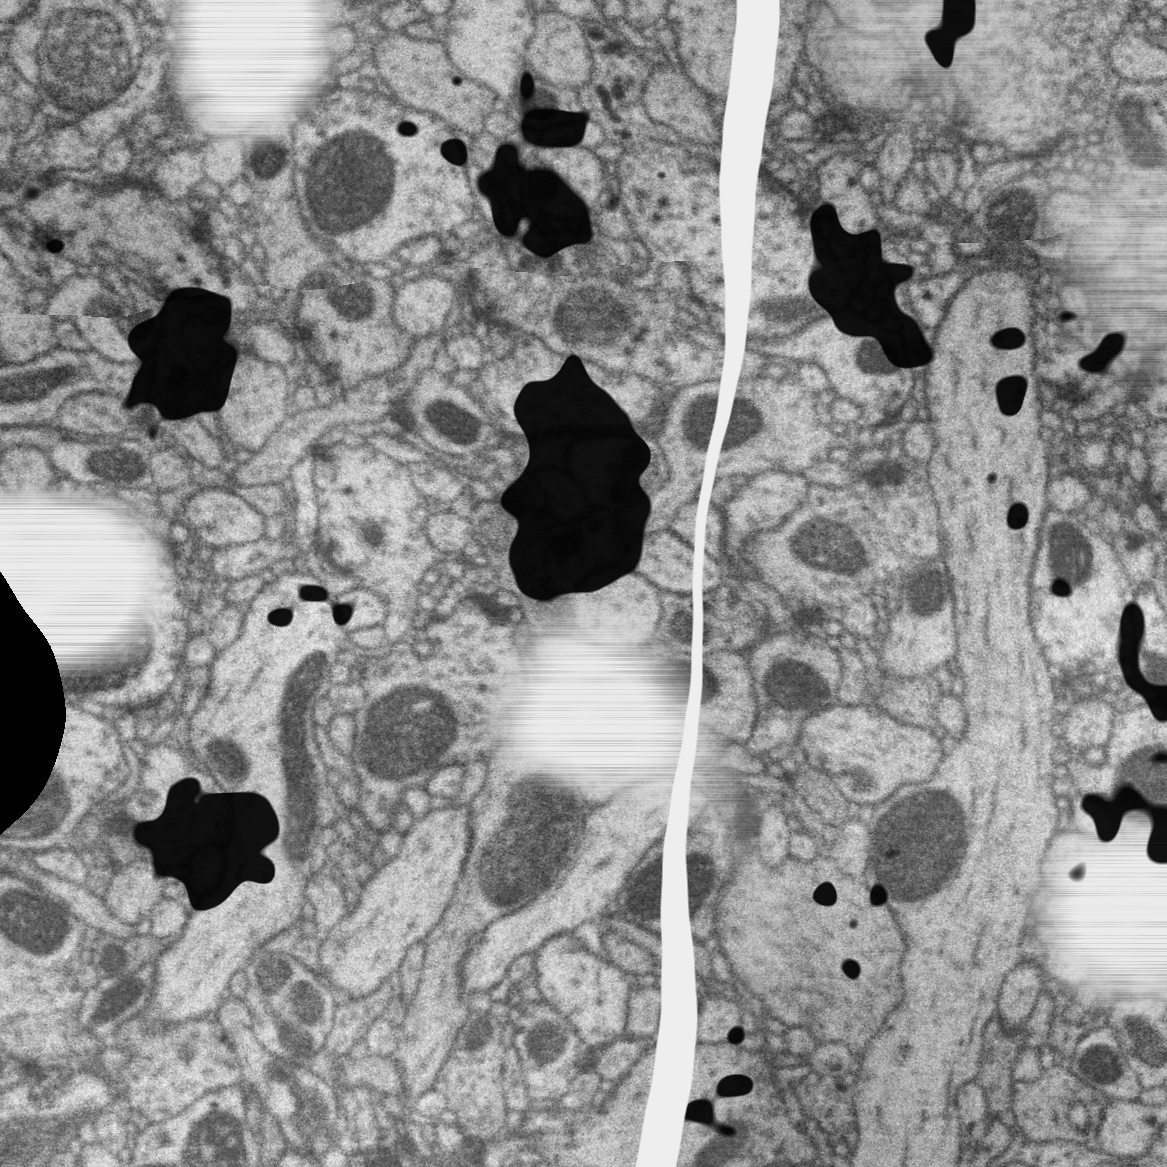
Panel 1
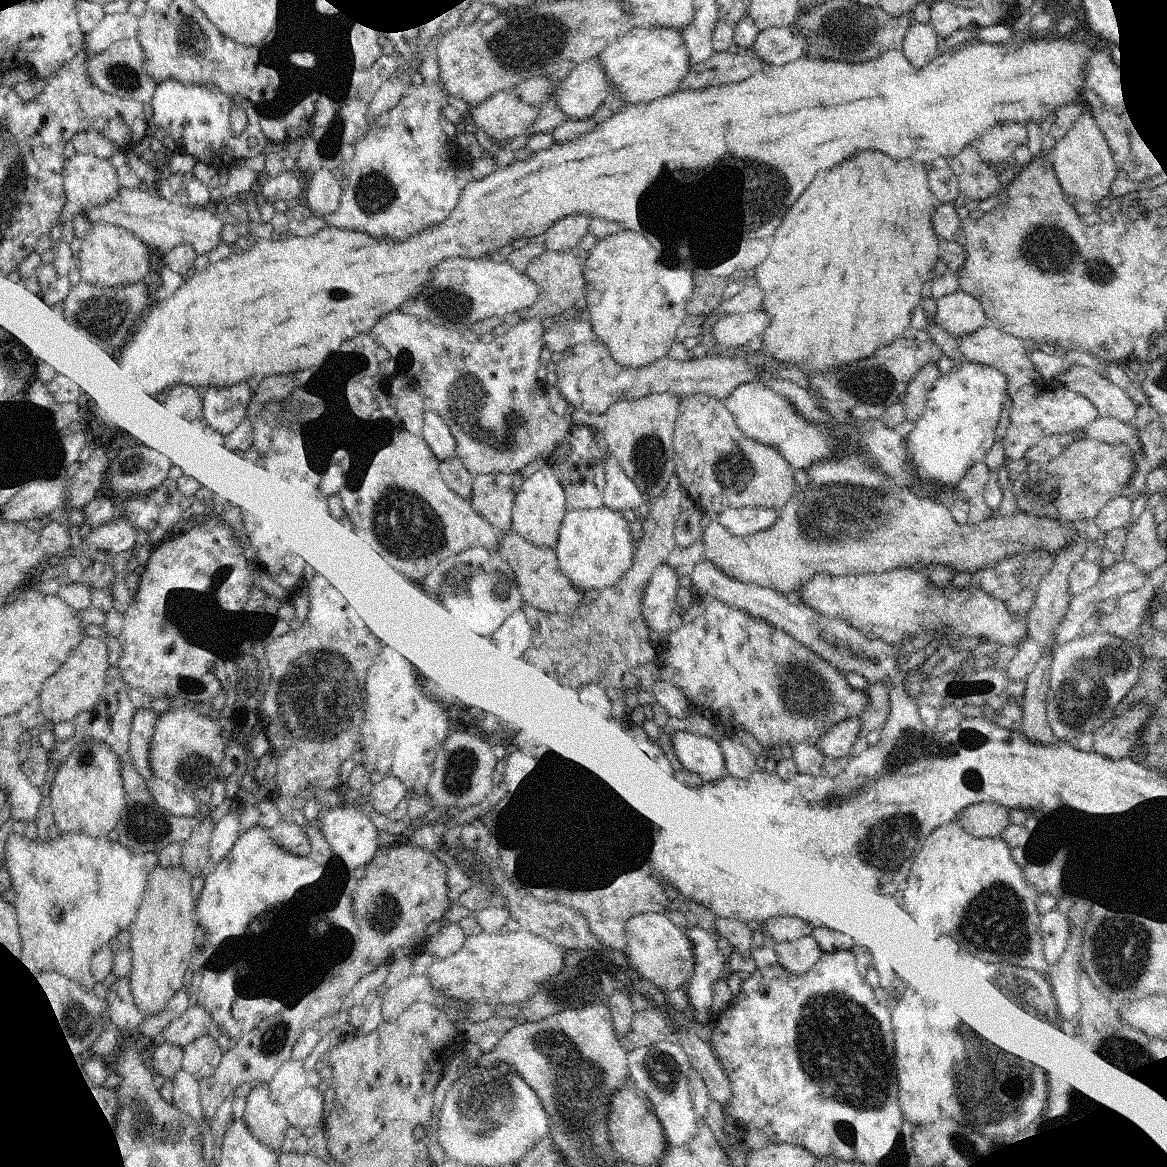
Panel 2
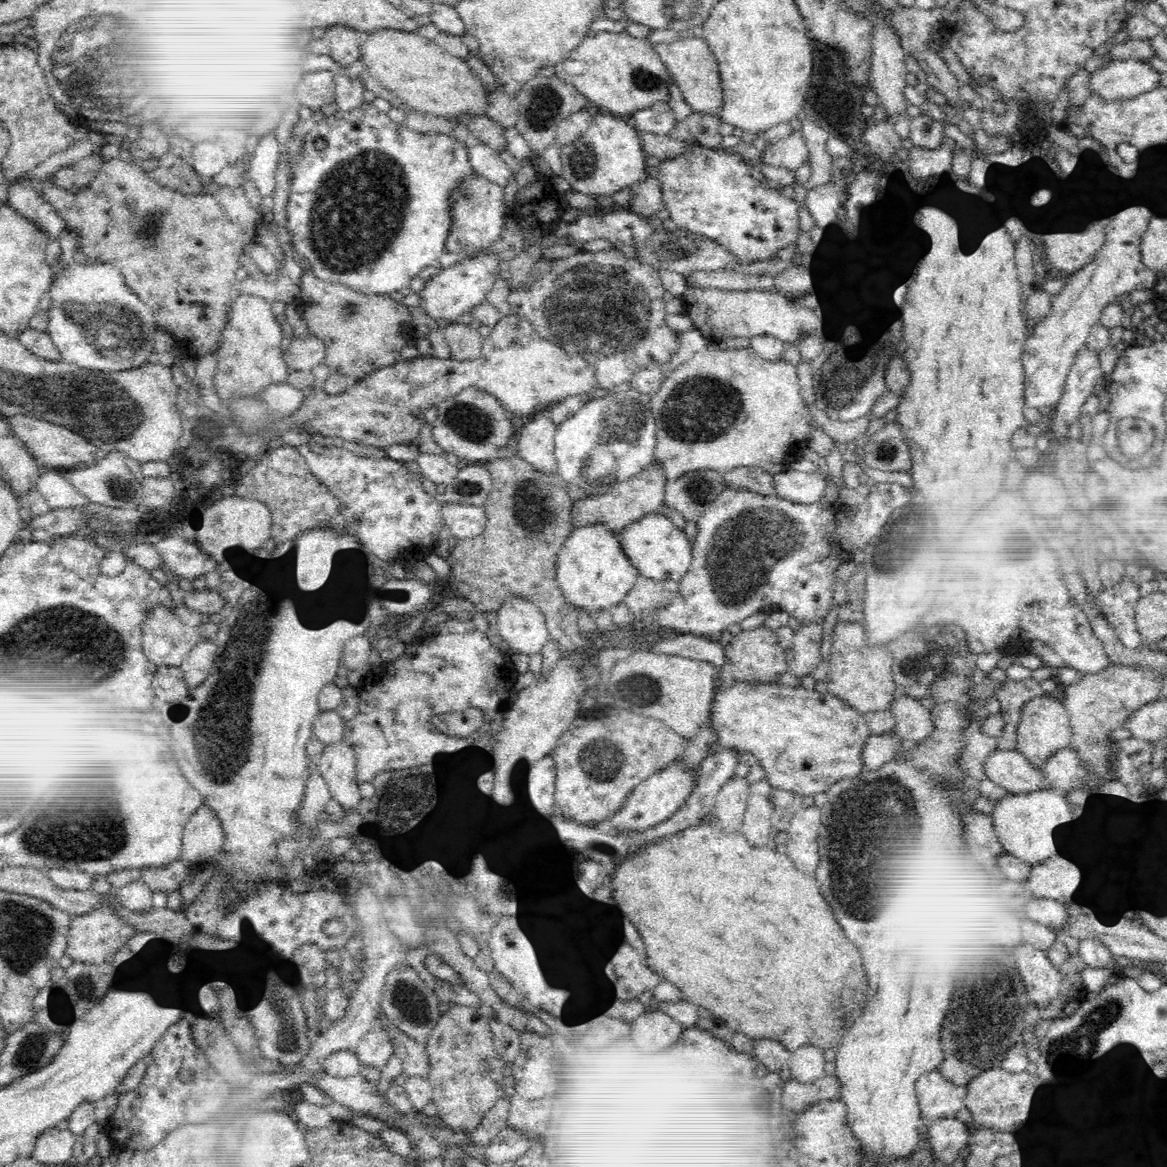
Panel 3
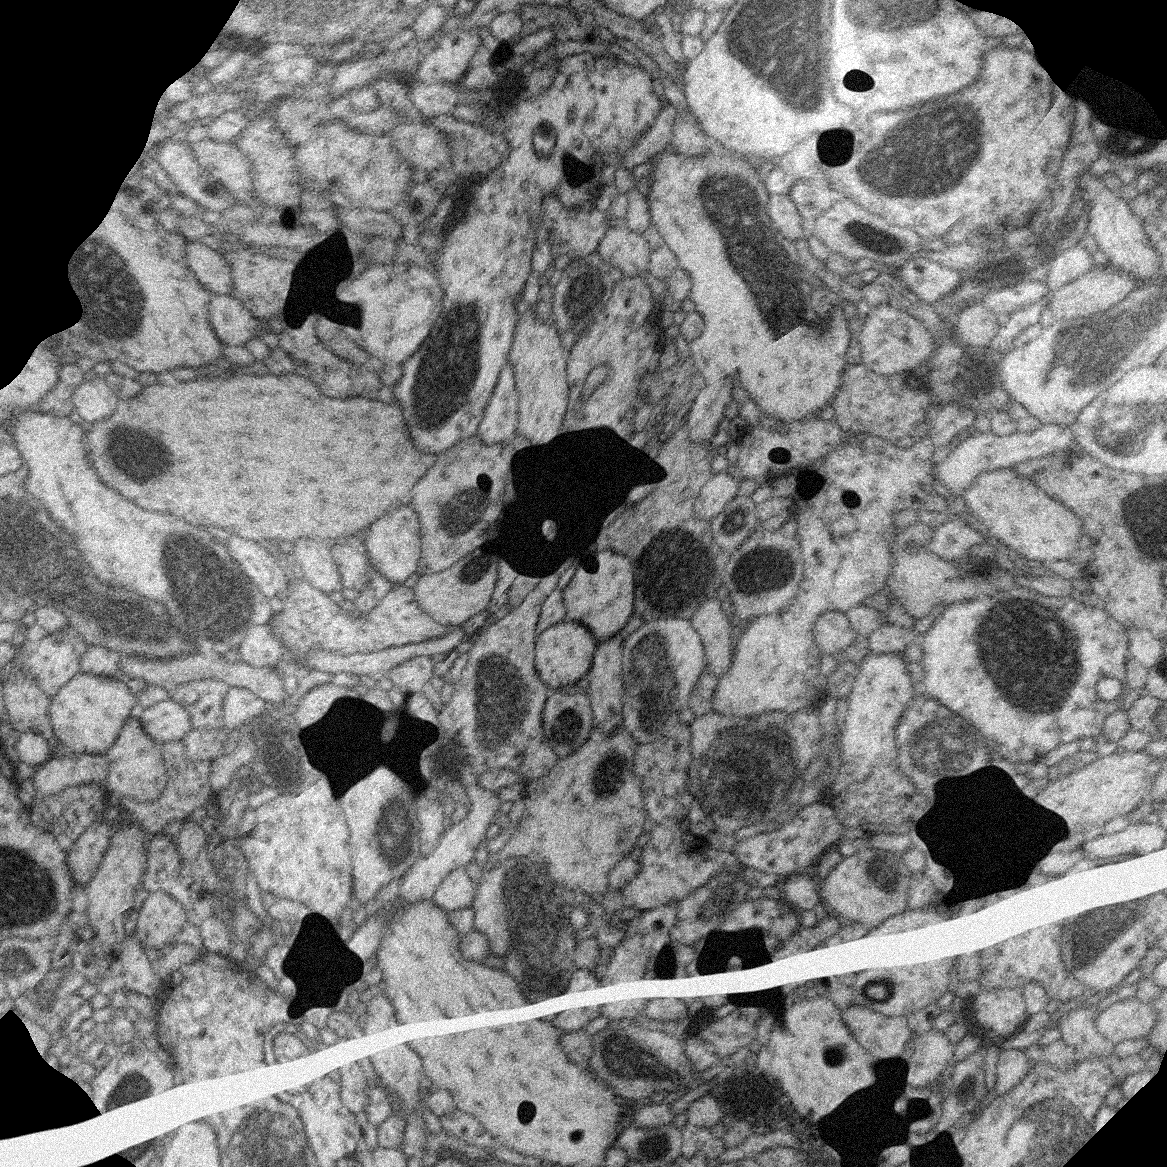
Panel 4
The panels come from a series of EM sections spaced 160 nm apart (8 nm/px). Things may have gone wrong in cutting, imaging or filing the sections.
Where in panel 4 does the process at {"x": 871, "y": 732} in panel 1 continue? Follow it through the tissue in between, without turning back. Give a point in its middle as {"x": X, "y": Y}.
{"x": 314, "y": 623}

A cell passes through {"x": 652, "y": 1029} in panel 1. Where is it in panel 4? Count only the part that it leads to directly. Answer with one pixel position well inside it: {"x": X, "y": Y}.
{"x": 209, "y": 267}

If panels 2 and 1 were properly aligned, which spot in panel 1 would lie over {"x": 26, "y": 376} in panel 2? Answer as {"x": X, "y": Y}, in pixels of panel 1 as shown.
{"x": 1011, "y": 144}

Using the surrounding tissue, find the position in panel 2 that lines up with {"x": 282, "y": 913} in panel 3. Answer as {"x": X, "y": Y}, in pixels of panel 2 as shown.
{"x": 994, "y": 720}

